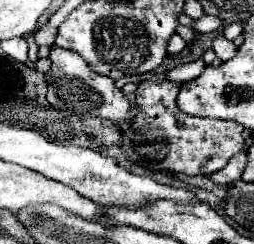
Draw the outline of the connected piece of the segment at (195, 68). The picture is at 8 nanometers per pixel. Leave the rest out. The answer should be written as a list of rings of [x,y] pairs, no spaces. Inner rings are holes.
[[[200,58],[196,61],[179,64],[166,72],[169,80],[179,83],[189,82],[198,77],[205,67],[204,61]]]

